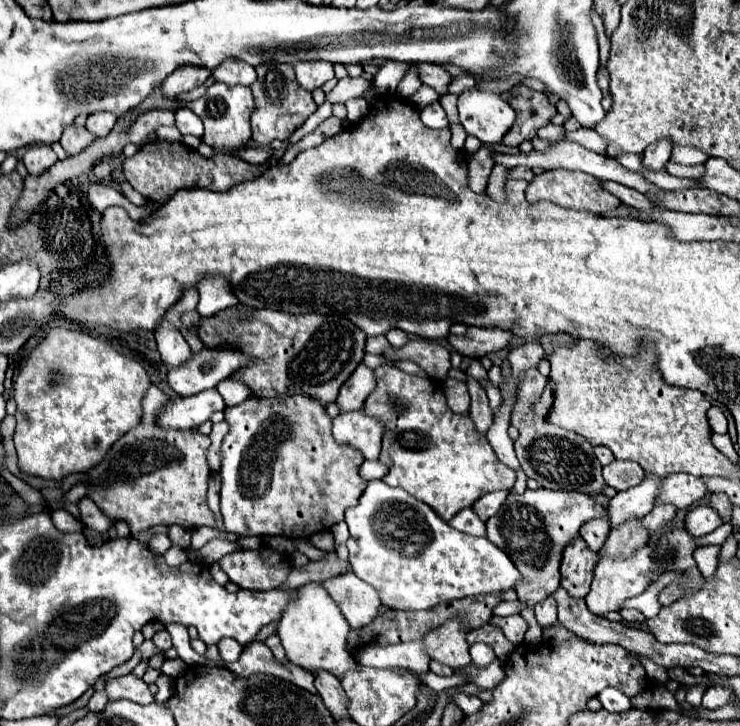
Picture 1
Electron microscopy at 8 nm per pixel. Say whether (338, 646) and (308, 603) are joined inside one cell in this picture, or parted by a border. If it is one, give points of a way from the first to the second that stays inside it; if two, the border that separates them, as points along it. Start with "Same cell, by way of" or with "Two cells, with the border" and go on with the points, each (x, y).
Same cell, by way of (322, 619)

